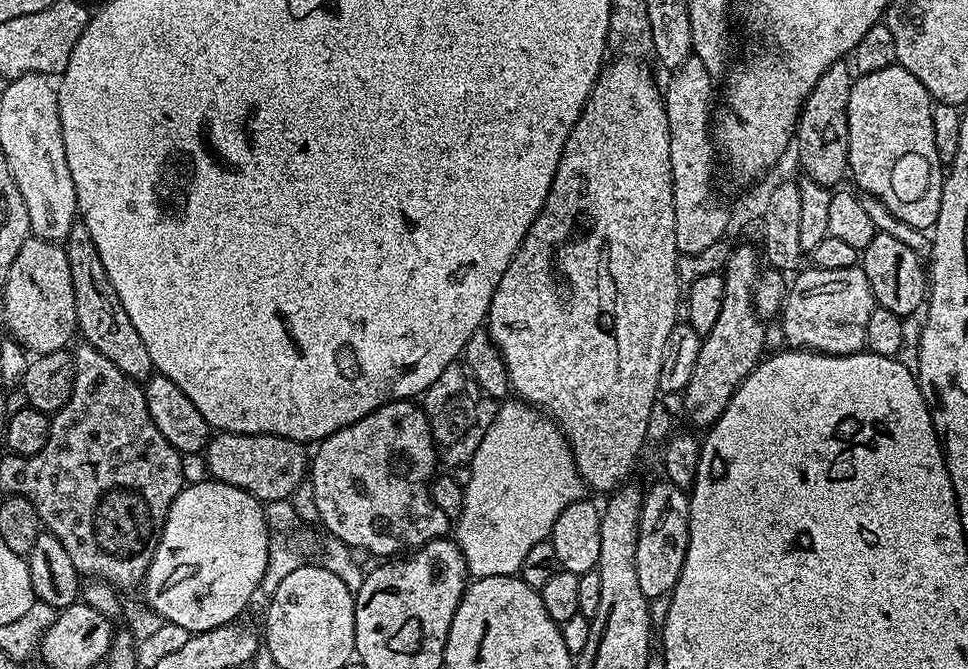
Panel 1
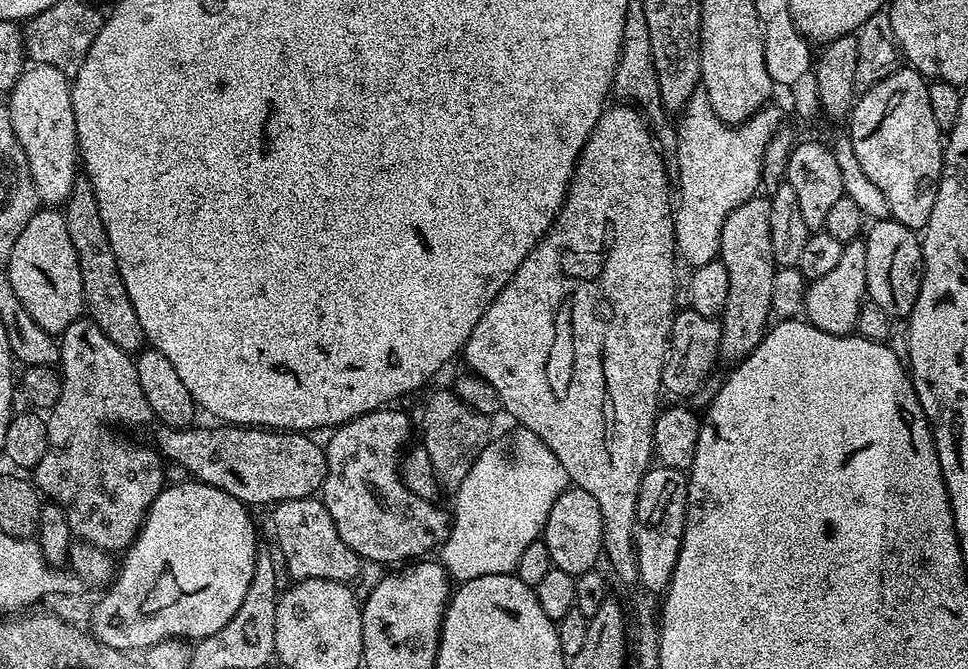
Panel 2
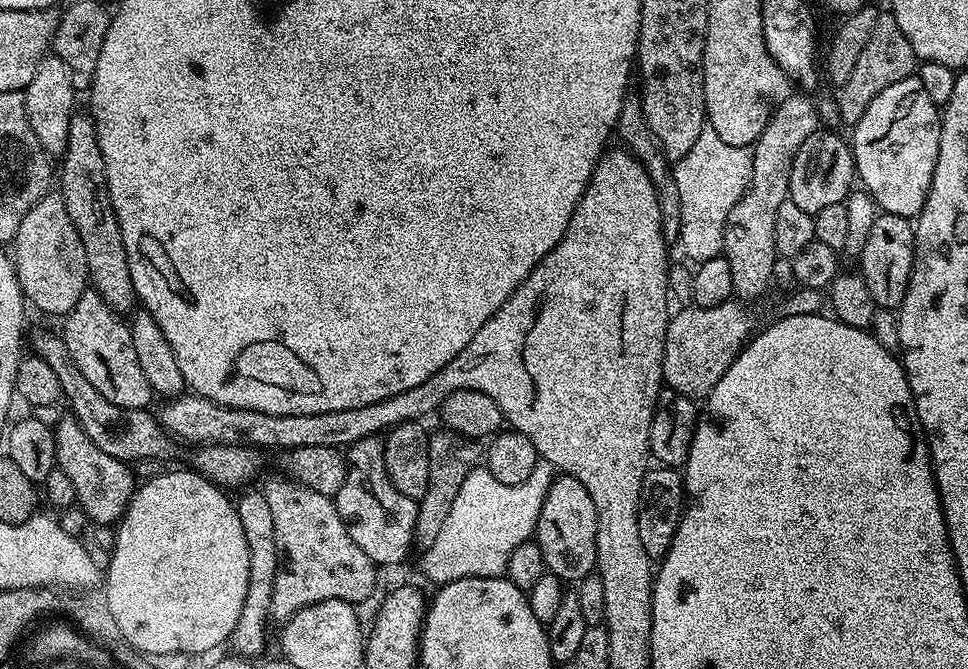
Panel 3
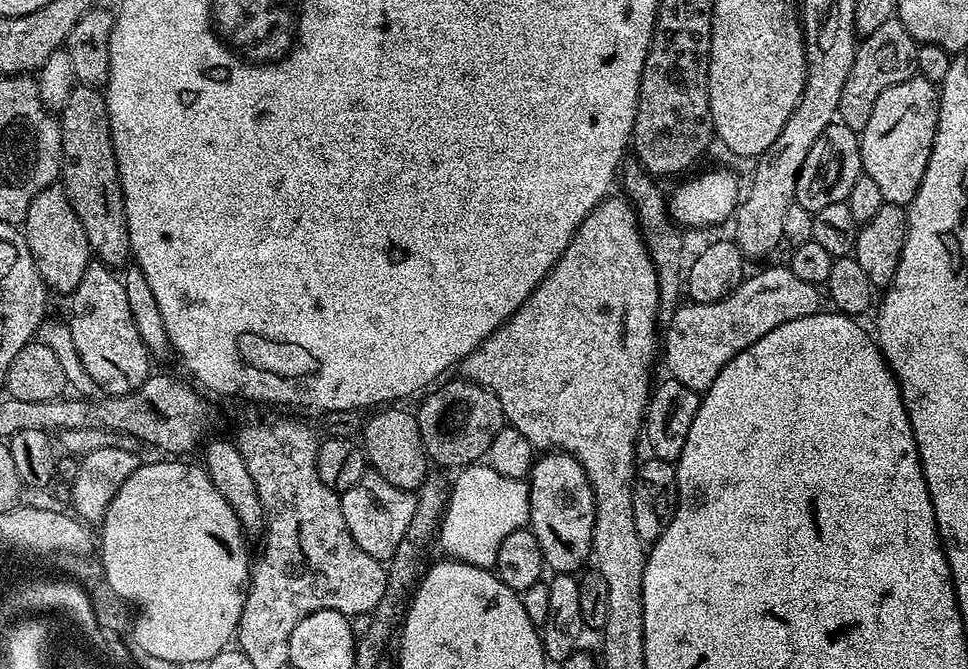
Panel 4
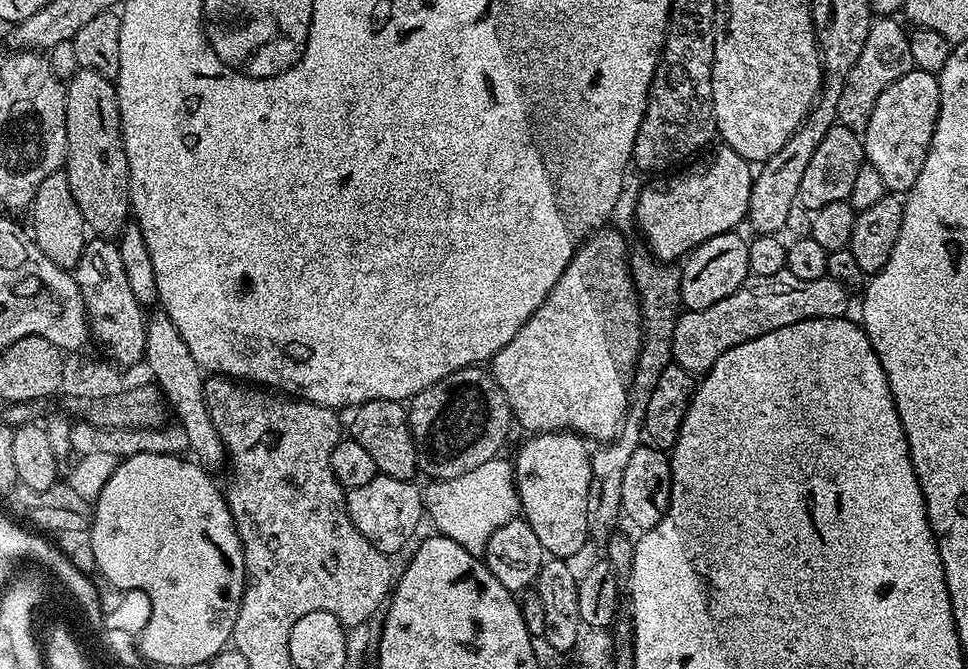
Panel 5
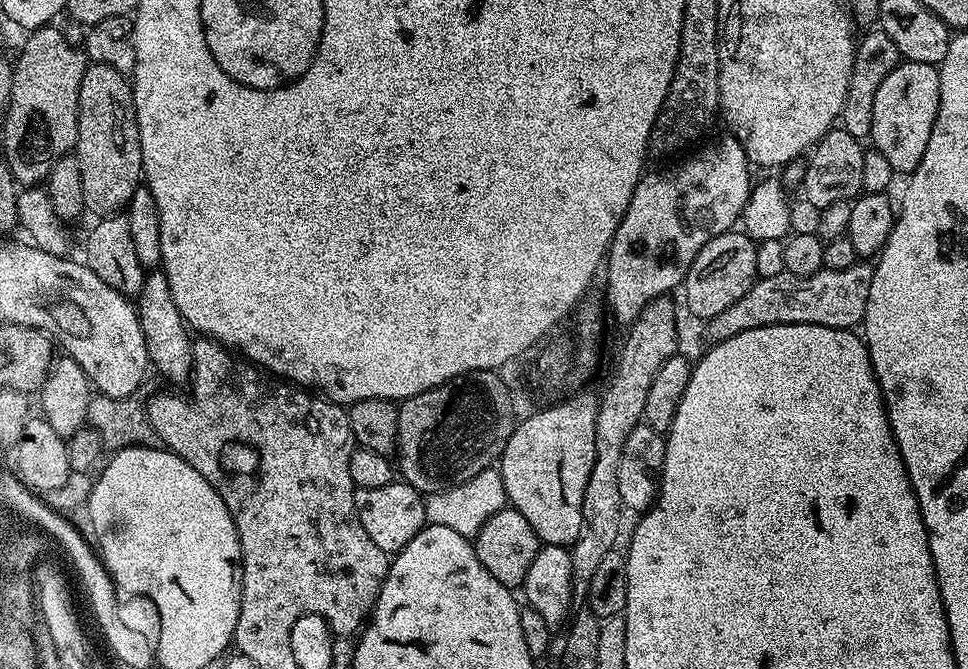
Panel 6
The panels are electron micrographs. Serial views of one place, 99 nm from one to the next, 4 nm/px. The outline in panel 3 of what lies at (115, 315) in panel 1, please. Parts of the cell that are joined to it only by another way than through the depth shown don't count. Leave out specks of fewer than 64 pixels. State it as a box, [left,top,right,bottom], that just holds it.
[58,111,138,313]

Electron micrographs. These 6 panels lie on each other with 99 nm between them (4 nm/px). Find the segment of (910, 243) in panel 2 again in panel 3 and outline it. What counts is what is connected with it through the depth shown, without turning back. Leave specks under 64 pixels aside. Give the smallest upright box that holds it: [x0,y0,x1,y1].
[858,212,916,309]

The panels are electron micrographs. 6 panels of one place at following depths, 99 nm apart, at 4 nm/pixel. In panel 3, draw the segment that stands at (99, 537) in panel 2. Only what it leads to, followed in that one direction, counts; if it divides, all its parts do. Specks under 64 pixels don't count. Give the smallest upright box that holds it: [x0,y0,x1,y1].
[54,290,154,525]

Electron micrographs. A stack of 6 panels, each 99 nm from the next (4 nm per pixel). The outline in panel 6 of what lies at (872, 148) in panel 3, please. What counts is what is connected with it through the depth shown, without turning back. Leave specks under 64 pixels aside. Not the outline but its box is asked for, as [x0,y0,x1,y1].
[870,60,940,174]

